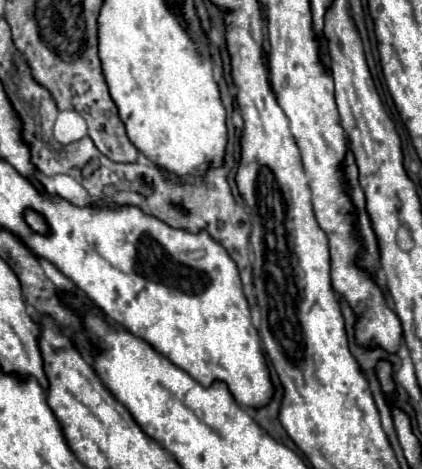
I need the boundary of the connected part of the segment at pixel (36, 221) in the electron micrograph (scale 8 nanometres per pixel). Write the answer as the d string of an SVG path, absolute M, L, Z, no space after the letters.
M26 211L26 223L28 223L34 231L38 231L38 233L48 233L48 227L46 227L44 219L42 219L38 213L34 213L34 211Z

